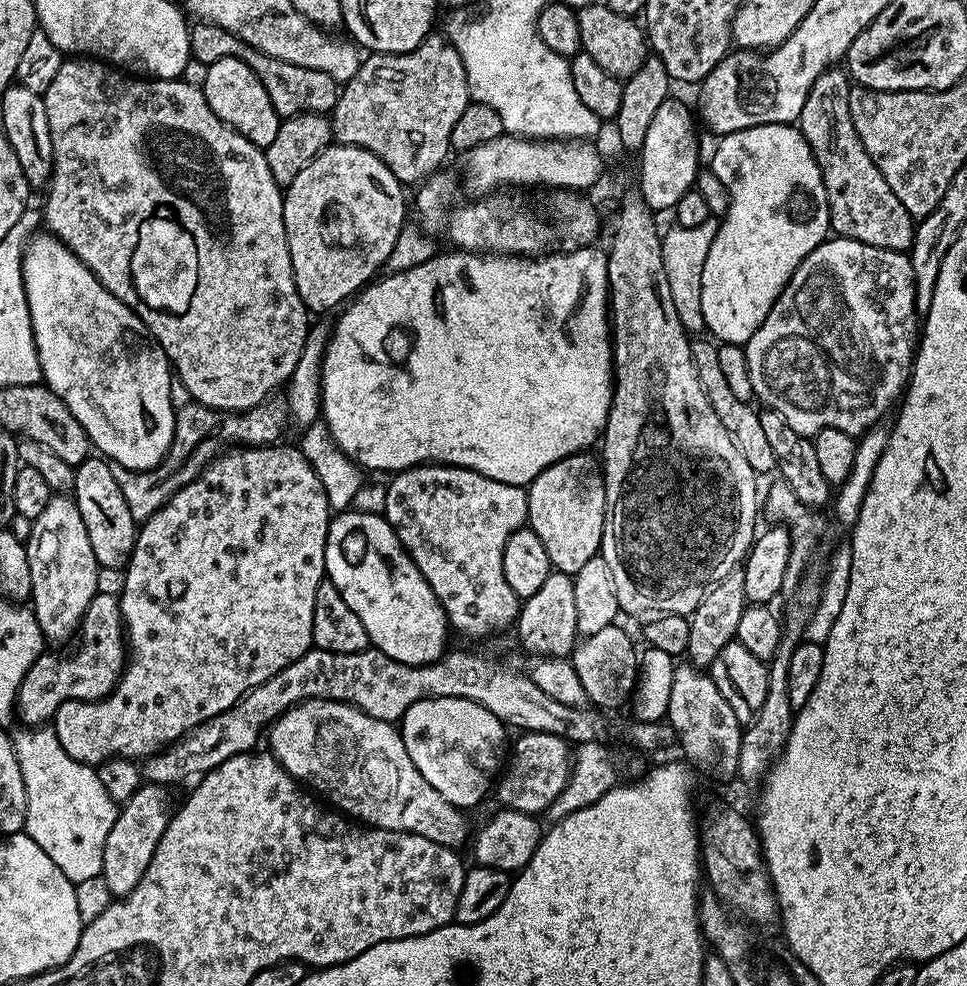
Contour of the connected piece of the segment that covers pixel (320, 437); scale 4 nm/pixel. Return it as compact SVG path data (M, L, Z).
M323 422L311 424L309 428L303 429L299 433L299 436L299 450L310 462L310 466L314 466L314 474L318 474L318 482L322 482L322 486L326 490L328 507L333 513L342 512L351 508L362 514L374 514L375 516L384 513L386 510L387 483L364 484L365 473L362 471L360 465L353 462L336 445L334 438L328 432L328 427Z

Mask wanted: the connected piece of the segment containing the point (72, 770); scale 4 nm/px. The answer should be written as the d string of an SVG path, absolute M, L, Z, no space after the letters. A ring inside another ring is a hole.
M20 726L17 729L11 733L11 738L26 786L23 831L50 854L50 862L54 862L69 882L76 885L80 922L81 925L89 924L114 899L101 873L106 834L110 834L114 826L118 804L102 786L93 765L78 762L62 750L55 727Z

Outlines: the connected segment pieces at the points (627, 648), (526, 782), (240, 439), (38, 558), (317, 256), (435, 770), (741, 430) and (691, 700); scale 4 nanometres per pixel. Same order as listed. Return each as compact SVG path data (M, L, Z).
M615 622L606 626L598 634L583 637L573 648L570 657L574 670L578 670L582 690L586 690L589 701L600 710L616 708L619 704L627 705L632 689L636 687L638 648L632 645L627 630L619 626L620 624Z
M526 732L517 737L516 745L513 748L511 745L510 755L506 760L506 771L499 777L496 796L504 808L533 814L547 813L548 807L555 802L558 794L562 794L570 778L573 749L567 740L545 732Z
M269 398L257 408L245 412L218 412L215 408L191 402L176 410L172 445L157 468L149 472L135 472L121 464L112 464L114 482L118 482L118 490L122 490L122 498L126 498L126 506L130 506L130 514L134 519L143 522L162 510L164 503L175 492L182 490L182 486L198 479L206 465L225 451L226 446L263 448L277 443L290 421L287 403L283 399L276 399Z
M54 494L46 502L46 510L31 521L32 528L26 535L26 558L30 562L30 582L32 583L31 607L42 630L45 641L60 646L63 640L71 641L77 635L86 606L101 591L100 563L94 558L90 547L90 537L86 534L86 522L78 514L75 499L68 494Z
M337 143L319 152L310 166L306 166L294 182L286 185L283 189L286 242L290 246L294 282L309 313L339 309L387 265L390 250L394 250L398 234L406 227L404 192L405 185L394 178L394 174L390 174L387 166L370 154L370 150Z
M420 700L406 710L398 727L406 754L410 754L410 762L418 766L418 774L422 774L446 802L461 810L474 807L487 794L488 787L490 792L506 760L506 725L480 704Z
M696 338L691 341L692 365L698 376L698 382L710 402L710 406L714 408L714 414L718 414L718 422L722 422L722 426L726 426L726 434L730 434L738 454L742 454L742 458L746 458L746 462L750 462L750 466L757 474L764 474L764 472L775 473L774 449L769 446L766 434L762 430L760 412L757 409L752 409L753 405L751 403L739 400L731 393L730 386L727 385L726 378L723 377L721 366L718 363L717 345L711 339L708 339L709 341L700 339L704 338Z
M687 662L676 664L674 686L670 686L670 706L667 723L672 725L675 739L685 752L689 765L701 768L720 780L735 777L740 771L740 747L744 737L740 719L734 714L726 698L714 686L707 671L692 667Z

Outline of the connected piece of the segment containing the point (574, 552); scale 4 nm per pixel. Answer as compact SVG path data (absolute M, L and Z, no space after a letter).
M588 452L567 456L542 470L527 489L527 527L532 528L542 546L546 546L553 569L574 577L600 551L604 518L608 515L601 461Z

